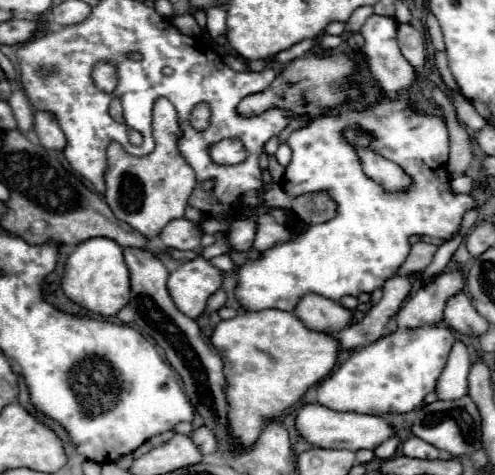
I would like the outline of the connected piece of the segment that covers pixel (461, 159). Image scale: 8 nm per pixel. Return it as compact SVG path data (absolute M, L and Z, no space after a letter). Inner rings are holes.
M436 86L432 90L432 98L440 104L444 120L446 120L448 130L450 130L450 160L448 160L448 170L456 178L460 174L466 174L466 168L470 166L470 162L474 158L472 140L470 140L464 124L458 122L454 106L452 106L452 102L448 100L446 92L440 86Z

